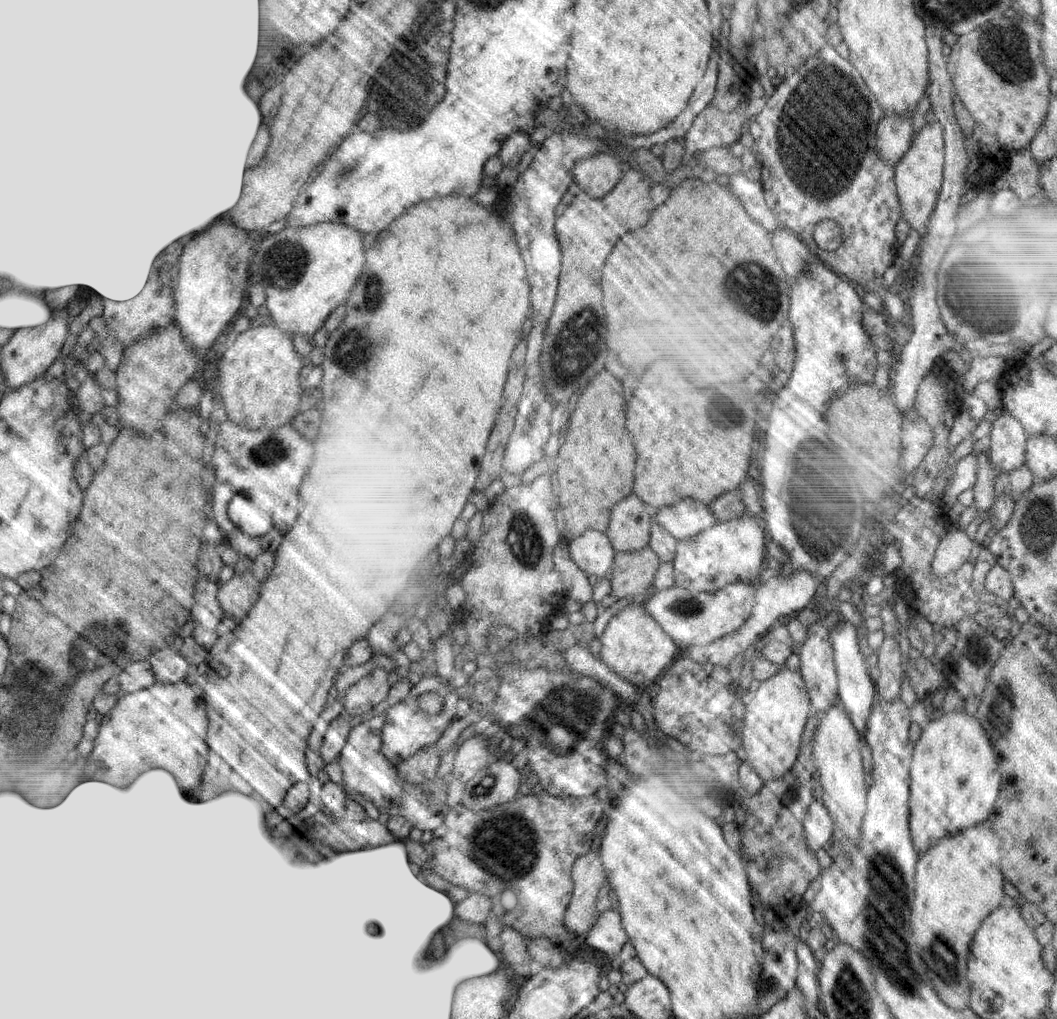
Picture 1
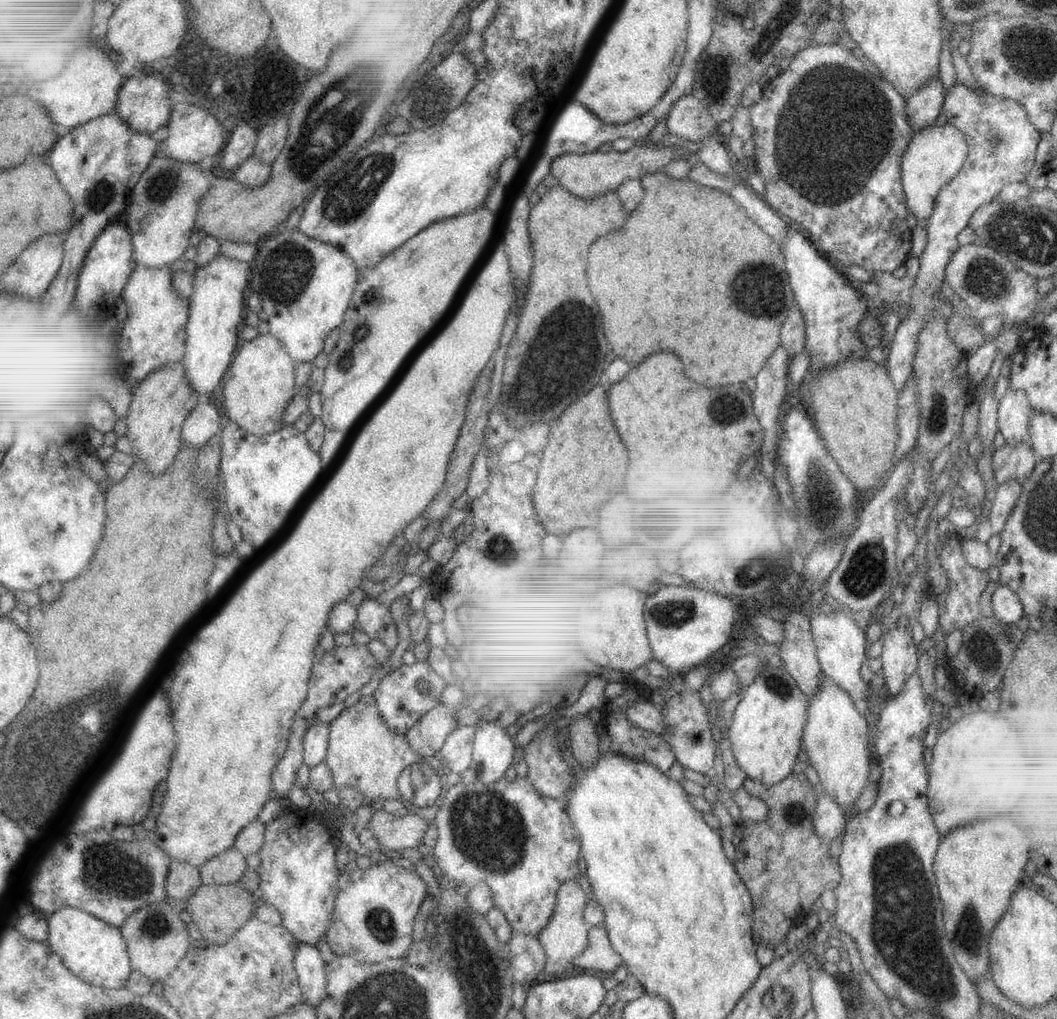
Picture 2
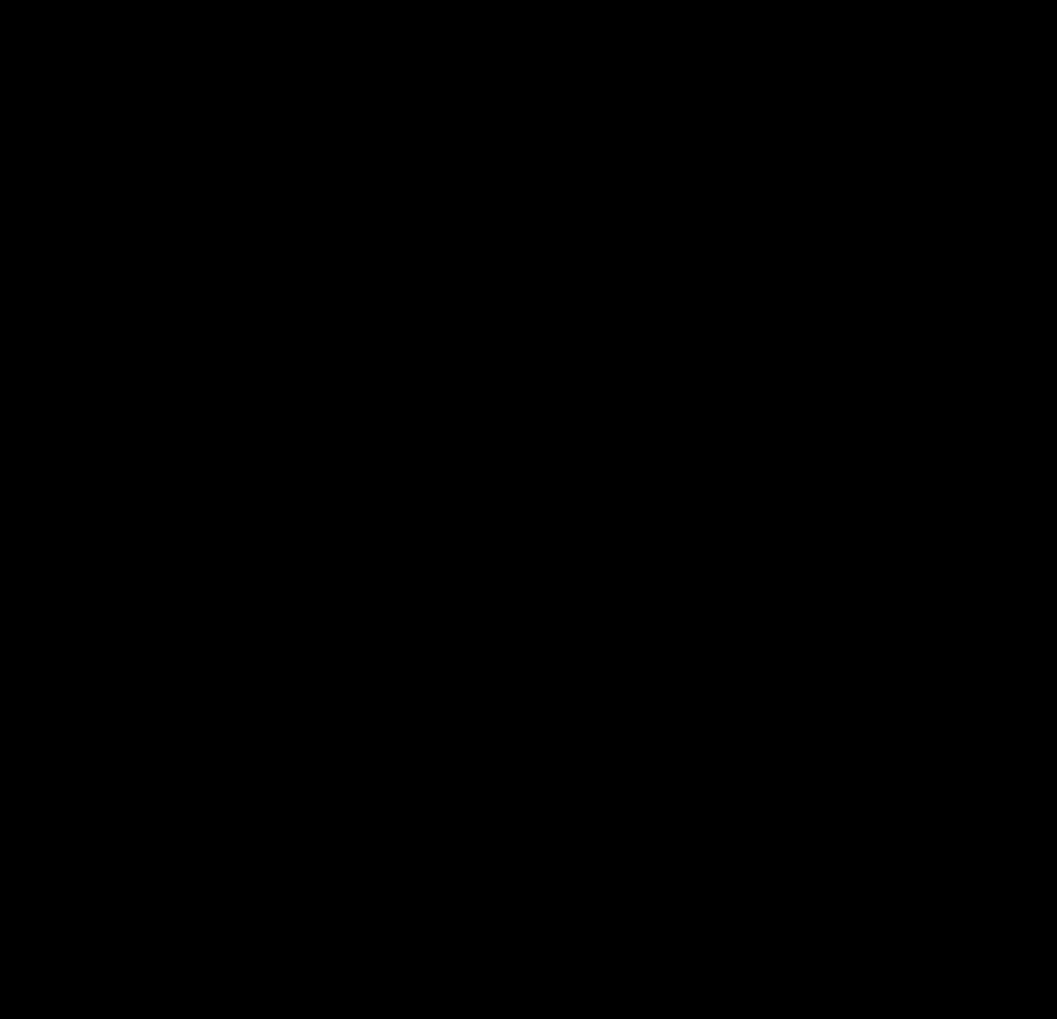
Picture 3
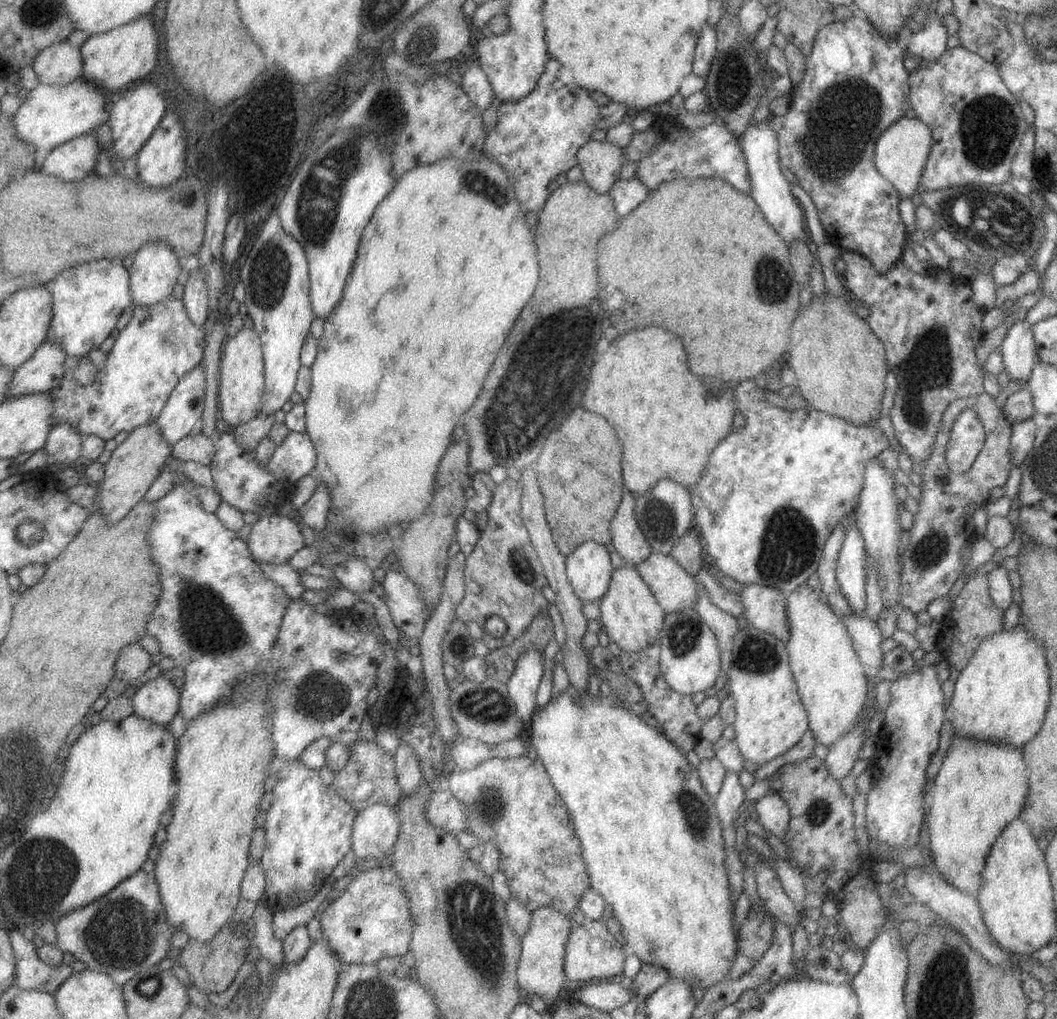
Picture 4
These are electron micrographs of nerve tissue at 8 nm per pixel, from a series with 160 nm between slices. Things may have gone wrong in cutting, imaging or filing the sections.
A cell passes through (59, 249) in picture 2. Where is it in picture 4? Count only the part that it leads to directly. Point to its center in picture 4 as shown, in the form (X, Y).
(24, 322)

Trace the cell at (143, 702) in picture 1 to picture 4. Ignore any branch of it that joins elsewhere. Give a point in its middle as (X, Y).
(118, 780)

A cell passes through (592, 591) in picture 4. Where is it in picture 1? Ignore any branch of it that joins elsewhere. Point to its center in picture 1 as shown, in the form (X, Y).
(593, 552)

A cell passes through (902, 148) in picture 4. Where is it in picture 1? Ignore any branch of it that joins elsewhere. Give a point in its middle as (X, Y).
(917, 179)

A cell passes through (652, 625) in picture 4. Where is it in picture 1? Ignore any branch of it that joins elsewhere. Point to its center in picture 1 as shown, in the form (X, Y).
(631, 644)

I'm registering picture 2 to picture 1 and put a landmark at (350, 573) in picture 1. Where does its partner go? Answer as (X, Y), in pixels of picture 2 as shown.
(323, 550)

